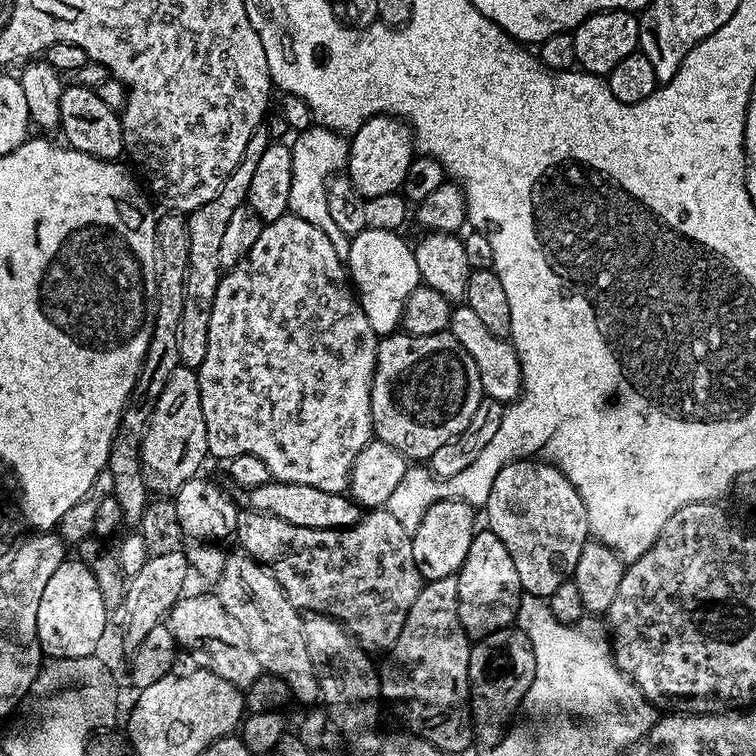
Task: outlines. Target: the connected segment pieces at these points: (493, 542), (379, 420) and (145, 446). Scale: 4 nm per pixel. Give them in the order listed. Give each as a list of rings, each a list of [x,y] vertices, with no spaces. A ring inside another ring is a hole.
[[[490,530],[477,531],[470,542],[469,552],[456,572],[458,586],[458,618],[470,638],[494,634],[494,630],[509,627],[520,609],[522,589],[518,570],[510,559],[510,550],[502,546],[502,538]]]
[[[451,331],[425,336],[393,334],[383,337],[377,343],[376,369],[370,394],[372,431],[375,439],[386,442],[386,446],[394,446],[394,450],[401,452],[409,461],[431,461],[438,446],[446,446],[446,442],[466,430],[474,410],[478,410],[478,402],[484,397],[478,366],[474,366],[474,358],[466,354],[466,350],[460,345],[458,338],[452,336]]]
[[[183,366],[170,374],[166,390],[156,399],[148,429],[142,438],[140,461],[144,467],[144,477],[149,493],[161,497],[171,497],[188,480],[197,479],[204,460],[209,459],[206,442],[206,418],[202,418],[202,398],[200,397],[200,377],[197,369]]]

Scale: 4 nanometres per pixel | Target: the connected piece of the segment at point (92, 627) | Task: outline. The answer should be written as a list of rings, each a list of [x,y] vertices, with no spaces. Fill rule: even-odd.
[[[65,558],[54,570],[46,590],[42,590],[42,602],[38,602],[38,638],[40,651],[53,660],[73,660],[93,655],[100,639],[108,628],[110,610],[104,604],[102,590],[94,582],[94,574],[79,558]]]

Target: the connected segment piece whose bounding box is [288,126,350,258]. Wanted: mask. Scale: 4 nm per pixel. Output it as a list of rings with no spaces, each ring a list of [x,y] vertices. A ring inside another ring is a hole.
[[[319,126],[308,128],[305,132],[296,132],[294,138],[296,138],[296,141],[291,141],[290,144],[292,157],[294,158],[294,166],[292,167],[294,178],[290,178],[289,213],[298,218],[306,218],[306,222],[310,222],[314,226],[321,228],[326,234],[326,238],[330,238],[330,242],[334,246],[334,254],[338,254],[342,258],[347,257],[350,237],[342,234],[341,228],[335,224],[334,217],[330,215],[330,210],[326,203],[326,190],[328,189],[328,181],[341,170],[348,167],[349,141],[341,133],[331,132],[329,128],[321,128]]]

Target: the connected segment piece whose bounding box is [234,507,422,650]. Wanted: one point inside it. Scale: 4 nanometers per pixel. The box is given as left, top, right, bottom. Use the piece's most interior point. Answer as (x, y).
(364, 576)

